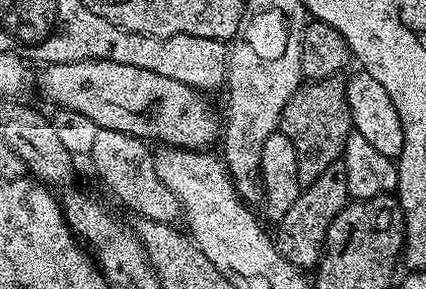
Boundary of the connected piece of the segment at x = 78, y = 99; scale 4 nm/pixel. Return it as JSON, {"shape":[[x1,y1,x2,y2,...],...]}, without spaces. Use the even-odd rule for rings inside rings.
{"shape":[[75,61,44,65,40,73,40,93,56,109,78,111,94,119,100,129,122,131,135,137,143,137,149,143,161,141,161,146,174,149,198,149,212,147,218,141,218,117,211,107,203,101,201,94,178,79,166,79,166,75,154,75,143,67,129,67,126,63,113,61]]}

